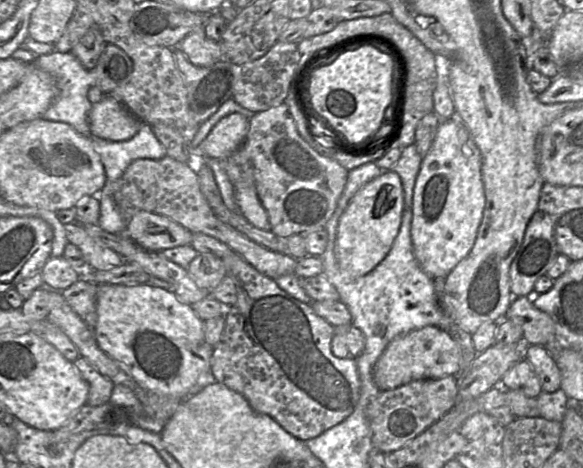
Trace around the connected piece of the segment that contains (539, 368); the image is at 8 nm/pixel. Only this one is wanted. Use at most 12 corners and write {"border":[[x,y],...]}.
{"border":[[528,345],[525,359],[543,392],[561,388],[562,372],[545,346]]}

